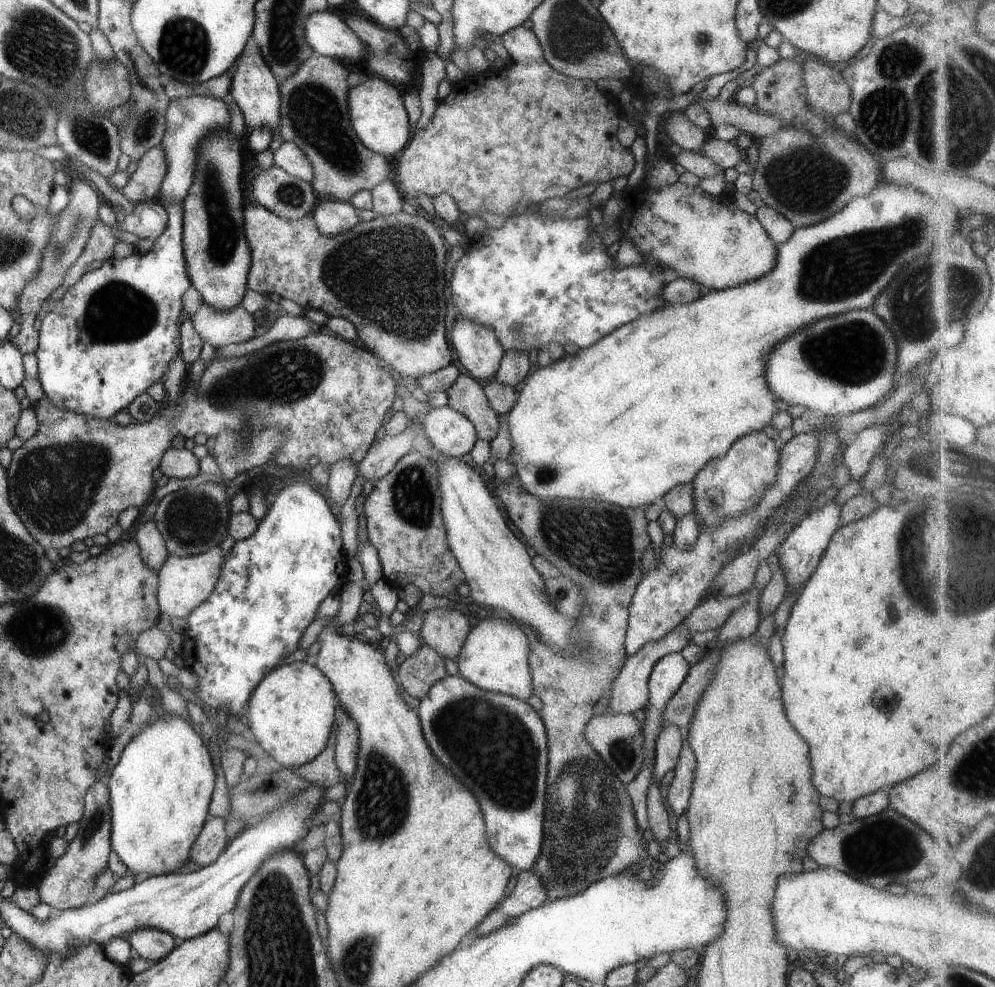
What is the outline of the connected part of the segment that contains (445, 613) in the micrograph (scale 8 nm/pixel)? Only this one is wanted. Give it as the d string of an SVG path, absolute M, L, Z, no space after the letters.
M439 607L424 614L418 636L440 657L455 660L471 630L469 620L462 612L454 607Z

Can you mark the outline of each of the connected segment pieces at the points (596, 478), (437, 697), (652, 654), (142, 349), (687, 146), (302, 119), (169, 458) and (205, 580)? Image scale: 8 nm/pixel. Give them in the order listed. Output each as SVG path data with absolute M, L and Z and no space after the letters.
M881 180L877 186L870 192L870 194L862 196L862 198L854 198L852 202L848 204L848 206L844 206L844 210L840 210L840 212L836 212L832 216L832 218L828 218L828 220L824 220L824 222L820 222L816 225L802 227L802 228L795 228L794 233L786 242L778 243L778 250L777 250L777 258L776 260L776 268L774 270L770 270L770 273L764 274L764 277L758 278L754 280L754 282L748 282L748 284L744 284L744 286L734 286L734 288L728 288L726 290L718 290L718 291L708 291L704 293L704 296L697 300L696 302L690 302L690 304L669 304L666 303L664 308L660 308L660 310L656 310L656 312L652 312L652 314L642 314L638 316L635 320L632 320L630 323L623 325L618 330L614 330L612 334L608 334L606 338L602 338L600 342L596 342L596 344L592 344L592 346L588 346L588 348L579 349L576 354L570 356L566 355L564 358L560 358L558 362L554 362L550 364L550 366L544 366L544 368L538 368L528 380L526 380L526 384L524 388L518 394L516 405L508 412L507 419L508 419L508 431L510 433L510 443L512 446L512 450L510 450L510 457L509 461L514 464L516 467L516 478L520 480L520 484L522 486L522 490L526 490L528 494L532 494L534 498L538 498L542 500L542 502L546 502L546 500L550 500L550 498L576 498L576 500L604 500L604 502L612 502L612 504L623 507L623 508L640 508L645 507L655 502L660 503L661 499L664 497L664 494L674 488L674 486L679 486L680 484L689 484L694 481L696 478L696 474L704 468L704 464L706 462L711 462L712 458L720 458L720 456L724 456L726 452L730 449L730 446L738 438L744 436L744 434L748 434L748 432L754 432L754 430L762 431L764 426L768 426L771 424L772 417L776 412L779 412L779 409L776 407L776 398L774 398L774 394L772 394L772 390L769 390L768 384L766 384L766 380L764 380L764 356L778 344L778 342L782 342L784 338L788 338L788 334L794 334L796 330L800 330L800 328L804 328L804 326L808 326L808 324L812 324L812 322L816 322L816 320L820 320L820 318L827 318L828 316L834 316L834 314L842 314L842 312L848 312L848 310L855 310L856 308L872 308L874 306L874 302L876 302L876 296L878 294L882 294L882 290L890 284L890 280L896 276L896 272L904 266L904 262L908 264L910 260L914 260L914 258L918 258L920 254L926 254L926 252L930 252L932 248L940 247L941 249L945 249L948 247L949 249L953 249L953 256L959 258L963 255L962 252L962 245L966 243L967 236L966 232L964 232L964 226L966 226L966 222L968 224L972 224L974 219L968 214L968 220L966 220L966 213L959 211L956 206L952 206L950 202L934 202L928 194L922 194L922 192L918 192L918 190L914 190L914 188L910 188L910 186L896 186L896 184L888 184L888 182Z
M459 674L436 682L416 710L434 758L478 798L488 846L509 867L532 871L544 842L548 740L539 713L521 699L486 692Z
M679 625L674 630L670 630L670 633L666 634L666 638L660 638L658 642L648 642L636 654L629 656L626 664L613 682L611 690L608 692L608 697L610 698L608 711L624 712L624 714L643 714L648 706L648 694L650 694L648 678L650 677L654 664L666 654L681 652L690 644L691 638L691 636L688 636L688 632Z
M184 200L170 202L168 208L165 209L168 212L166 229L156 238L150 252L146 255L140 255L135 252L131 256L126 256L126 258L112 257L104 261L100 268L86 272L60 300L45 308L45 315L41 320L42 328L39 331L38 347L35 351L36 358L38 358L38 379L45 392L45 396L48 396L62 410L70 410L70 412L74 412L75 414L84 414L91 418L113 419L120 410L128 409L128 406L130 406L138 394L147 392L150 386L161 382L166 370L168 370L168 366L170 366L170 362L174 360L178 352L181 352L180 325L182 323L180 322L180 316L184 309L182 296L192 286L189 275L187 274L183 248Z
M670 111L661 122L661 126L666 128L666 132L673 139L673 142L685 152L699 153L702 146L706 144L705 130L696 128L682 114L682 111L676 111L675 113Z
M314 53L310 58L304 58L304 62L296 68L296 72L288 74L288 78L284 78L278 84L280 88L280 126L278 126L277 134L282 137L284 142L295 143L310 160L312 170L314 170L311 186L318 197L350 203L354 194L362 190L371 192L374 186L392 178L393 161L386 160L382 154L366 148L353 130L348 105L350 90L348 85L350 69L348 67L348 63L345 61Z
M170 447L166 450L159 468L169 479L190 478L193 480L200 474L200 460L186 448Z
M220 547L210 548L206 552L201 554L194 554L193 556L184 556L179 558L178 556L170 555L168 559L160 566L160 570L157 573L158 587L156 594L156 602L161 610L161 613L164 613L173 618L184 618L200 604L208 598L208 594L212 594L214 586L216 586L216 578L220 574L220 566L224 564L224 551Z

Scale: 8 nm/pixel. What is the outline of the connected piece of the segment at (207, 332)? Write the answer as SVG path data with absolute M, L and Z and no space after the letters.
M203 303L202 308L194 314L192 324L202 341L209 342L214 348L244 344L255 337L254 316L242 305L220 312Z

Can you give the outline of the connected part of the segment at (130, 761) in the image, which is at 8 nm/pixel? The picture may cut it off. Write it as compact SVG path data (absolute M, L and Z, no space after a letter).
M164 712L134 736L108 776L112 850L134 874L171 874L188 862L192 842L206 823L215 790L211 754L190 722Z

